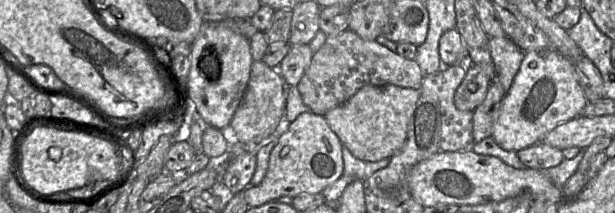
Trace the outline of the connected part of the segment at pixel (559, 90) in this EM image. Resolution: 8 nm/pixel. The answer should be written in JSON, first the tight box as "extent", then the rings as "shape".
{"extent":[491,48,586,152],"shape":[[[554,48],[525,52],[512,85],[501,101],[491,137],[502,149],[517,152],[540,143],[559,124],[579,116],[586,104],[568,58]]]}

